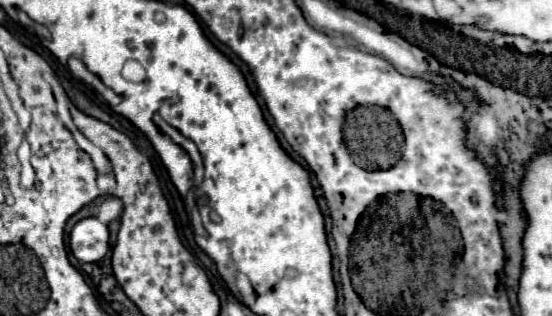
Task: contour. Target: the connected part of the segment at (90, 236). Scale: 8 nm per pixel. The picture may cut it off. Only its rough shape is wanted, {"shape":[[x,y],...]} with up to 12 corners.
{"shape":[[97,218],[75,224],[69,248],[81,262],[109,252],[109,228]]}

